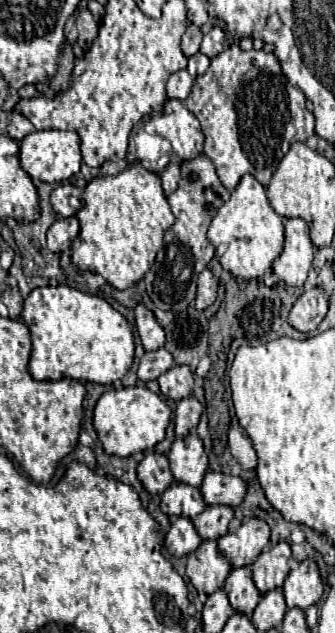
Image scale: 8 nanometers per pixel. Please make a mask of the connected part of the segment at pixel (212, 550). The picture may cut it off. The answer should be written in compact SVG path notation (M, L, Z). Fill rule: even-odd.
M203 541L197 551L187 555L187 577L199 593L217 591L231 571L231 563L225 553L219 551L217 541Z

